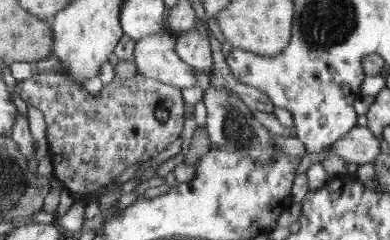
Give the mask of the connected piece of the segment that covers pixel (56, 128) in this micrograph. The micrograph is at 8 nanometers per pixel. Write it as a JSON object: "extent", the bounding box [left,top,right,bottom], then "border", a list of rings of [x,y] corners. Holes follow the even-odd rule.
{"extent":[16,72,186,200],"border":[[[34,72],[29,80],[17,83],[16,90],[19,96],[45,114],[49,154],[53,157],[56,168],[55,178],[71,191],[76,200],[84,200],[95,190],[104,190],[109,184],[115,185],[115,179],[125,172],[125,168],[155,158],[169,144],[178,140],[181,132],[185,130],[186,103],[181,89],[140,72],[135,77],[118,77],[113,83],[105,85],[97,96],[93,96],[87,88],[83,88],[81,83],[71,79],[68,73]],[[162,100],[174,102],[169,111],[170,117],[165,122],[157,118],[157,106]]]}

